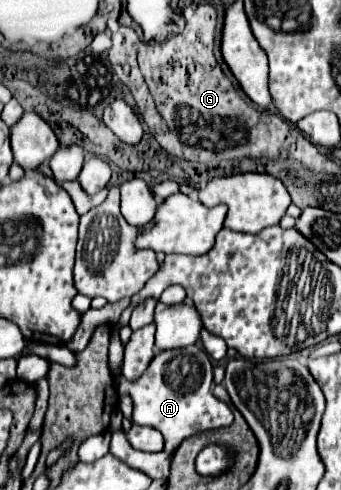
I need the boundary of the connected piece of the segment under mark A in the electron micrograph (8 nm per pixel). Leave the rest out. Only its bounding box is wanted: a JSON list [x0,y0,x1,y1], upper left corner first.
[116,345,234,455]

